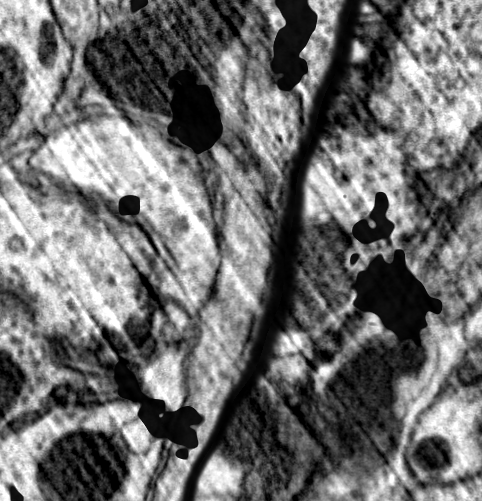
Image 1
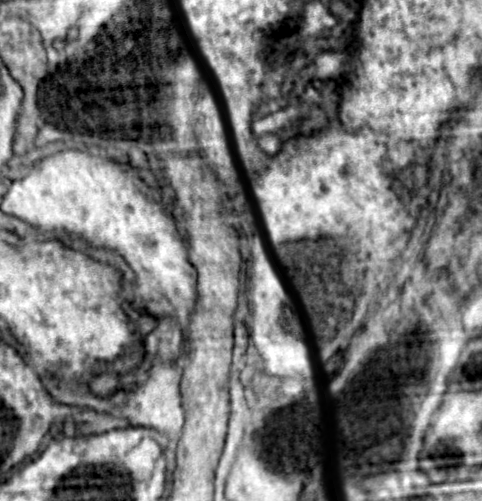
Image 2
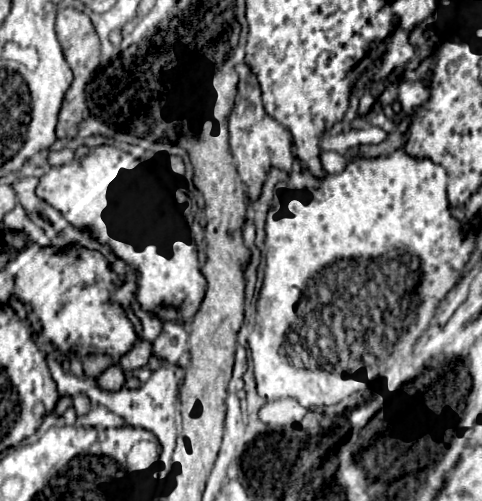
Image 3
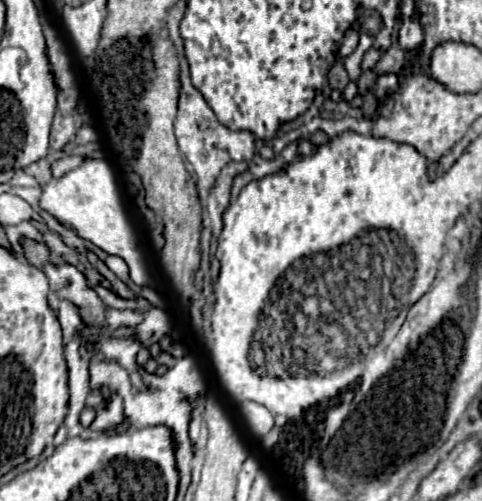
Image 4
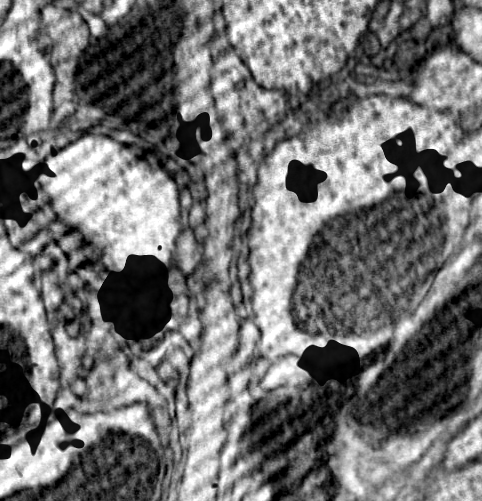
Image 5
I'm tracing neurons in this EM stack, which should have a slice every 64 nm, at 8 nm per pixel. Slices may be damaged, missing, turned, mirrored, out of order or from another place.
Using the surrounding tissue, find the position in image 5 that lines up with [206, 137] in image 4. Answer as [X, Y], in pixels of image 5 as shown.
[242, 95]

